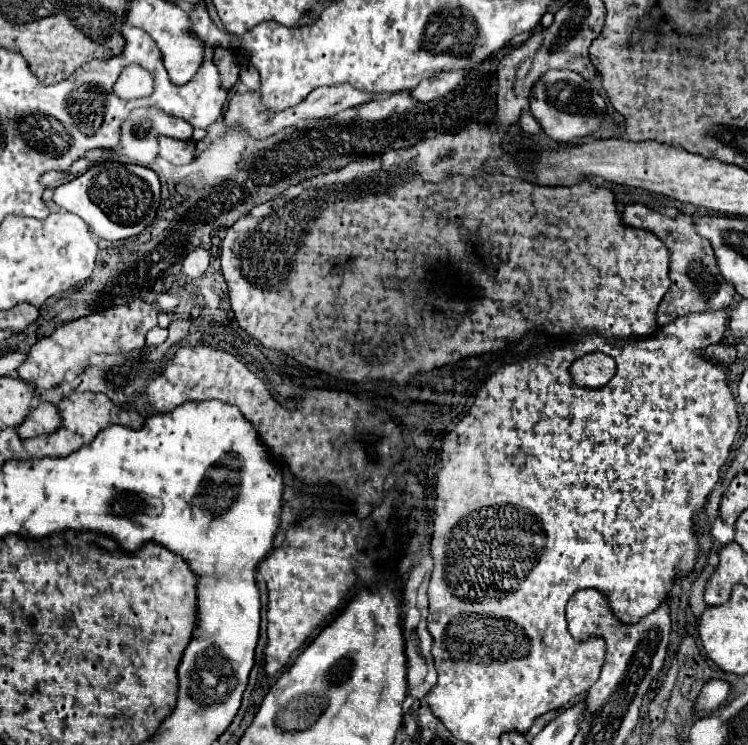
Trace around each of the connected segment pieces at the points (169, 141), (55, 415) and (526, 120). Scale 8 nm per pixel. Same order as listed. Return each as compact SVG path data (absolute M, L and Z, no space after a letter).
M159 138L159 156L169 160L175 166L183 166L195 160L197 142L191 140L175 140L175 138Z
M41 402L37 408L33 408L27 418L23 420L21 426L17 426L17 434L19 438L33 438L33 436L41 436L41 434L51 434L59 428L61 424L61 416L55 404L49 402Z
M523 112L523 116L521 116L521 128L529 134L539 134L541 132L537 120L530 112Z

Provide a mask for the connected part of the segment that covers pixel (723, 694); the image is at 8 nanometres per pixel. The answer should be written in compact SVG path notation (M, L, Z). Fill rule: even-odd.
M723 680L707 682L707 686L703 686L703 690L699 694L699 702L697 702L699 714L709 714L709 712L717 710L727 700L729 692L731 692L731 686Z

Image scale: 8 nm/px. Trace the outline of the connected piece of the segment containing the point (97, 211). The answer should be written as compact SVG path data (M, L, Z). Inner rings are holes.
M99 162L79 178L59 186L53 196L55 204L83 218L95 234L105 240L117 242L143 232L157 216L161 204L159 178L151 168L145 166L123 166L113 162Z

